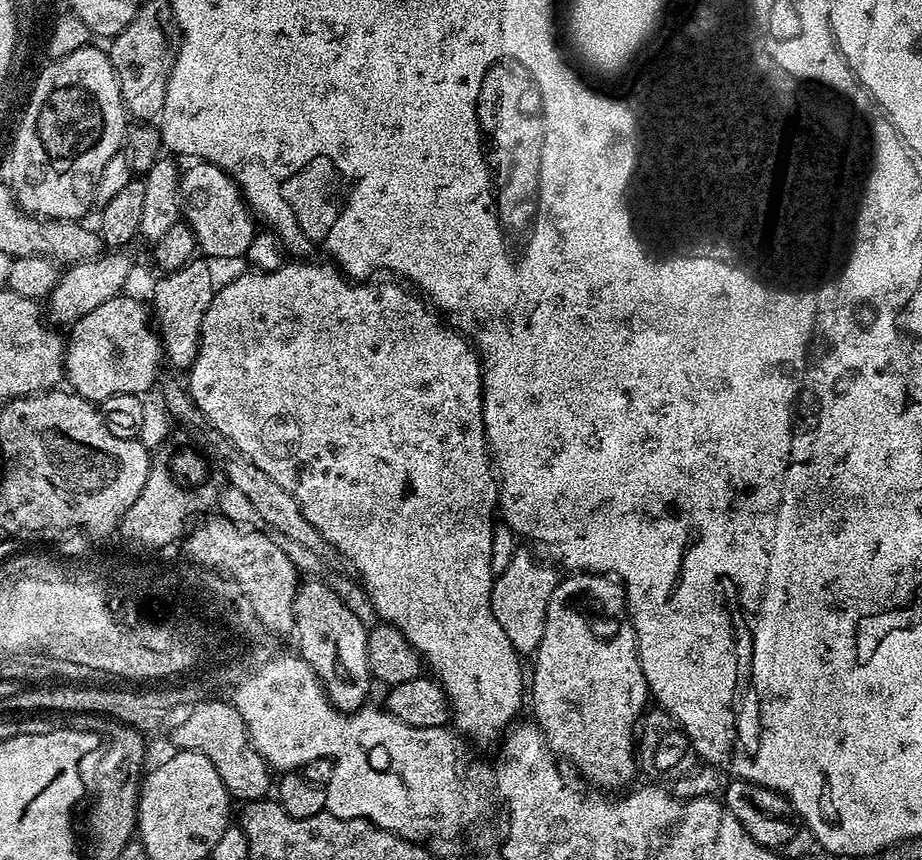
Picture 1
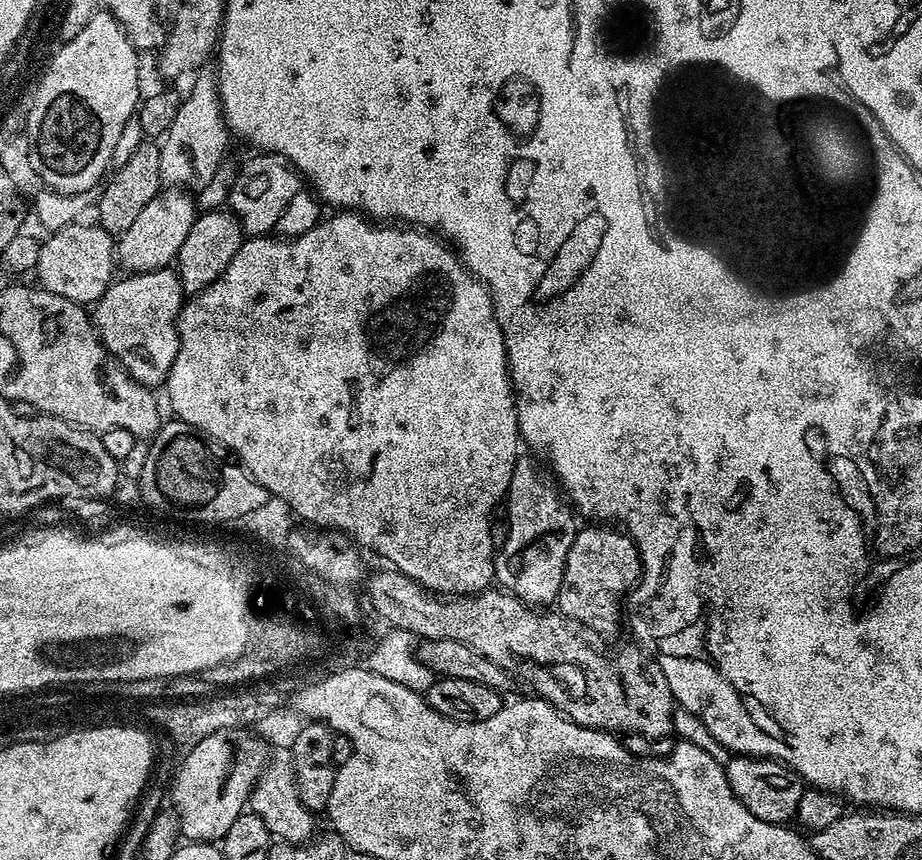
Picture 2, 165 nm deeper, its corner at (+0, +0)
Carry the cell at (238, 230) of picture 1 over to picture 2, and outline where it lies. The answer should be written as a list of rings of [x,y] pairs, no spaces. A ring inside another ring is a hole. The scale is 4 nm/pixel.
[[[256,154],[241,166],[232,178],[232,189],[228,194],[227,207],[236,218],[245,237],[267,236],[275,229],[286,202],[302,191],[302,177],[282,156]]]

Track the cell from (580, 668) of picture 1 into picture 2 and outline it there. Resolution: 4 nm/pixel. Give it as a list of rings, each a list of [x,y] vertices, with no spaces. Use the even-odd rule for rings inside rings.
[[[588,526],[592,528],[581,527],[576,533],[574,542],[570,546],[570,550],[566,554],[566,566],[564,567],[564,573],[562,574],[562,586],[560,587],[560,592],[556,595],[554,601],[555,607],[558,609],[561,616],[566,616],[570,620],[575,620],[577,624],[583,626],[585,629],[591,630],[593,628],[596,632],[612,632],[615,630],[619,624],[622,624],[622,616],[620,620],[620,603],[625,603],[626,594],[631,593],[632,589],[636,587],[639,579],[640,573],[642,571],[640,567],[640,552],[636,548],[636,543],[634,543],[628,533],[621,530],[616,526]]]

